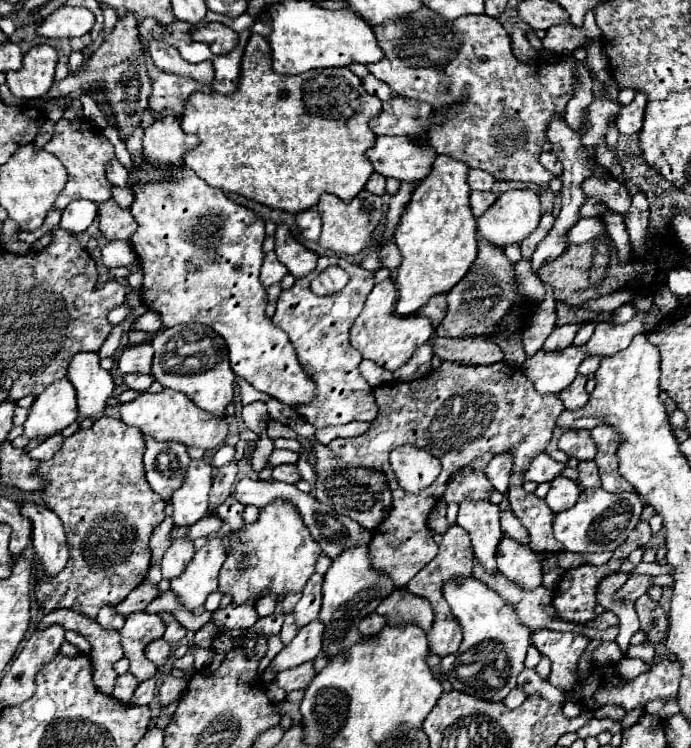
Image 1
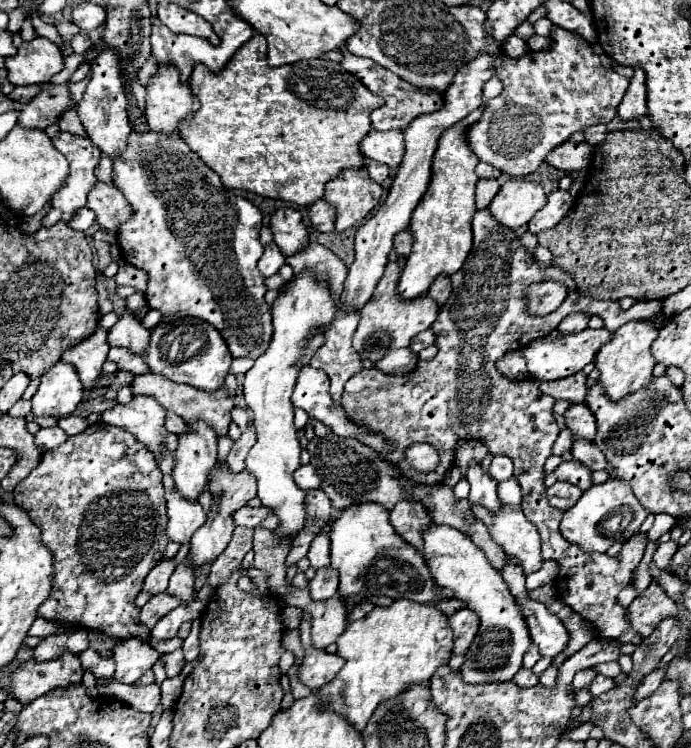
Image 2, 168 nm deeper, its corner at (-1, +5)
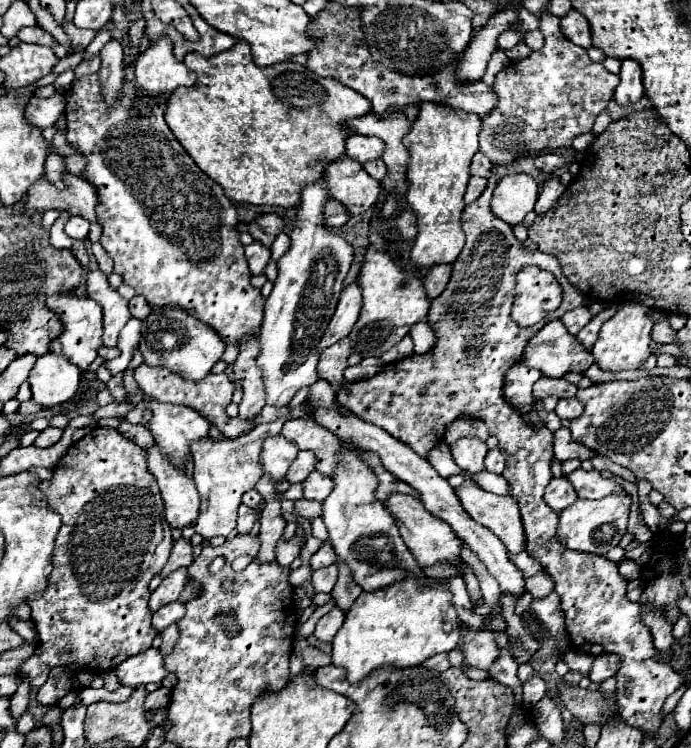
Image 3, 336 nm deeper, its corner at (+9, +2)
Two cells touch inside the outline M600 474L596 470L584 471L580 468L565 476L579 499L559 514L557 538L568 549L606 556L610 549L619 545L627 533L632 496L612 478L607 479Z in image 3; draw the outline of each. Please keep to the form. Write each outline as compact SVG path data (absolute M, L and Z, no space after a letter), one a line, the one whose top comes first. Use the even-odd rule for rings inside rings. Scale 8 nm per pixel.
M576 469L572 473L568 473L565 479L574 487L578 498L581 499L602 499L605 495L623 490L623 486L619 485L612 478L604 478L599 471L584 471L584 469Z
M624 489L605 495L602 499L576 499L559 514L558 541L574 551L606 556L610 549L619 545L627 533L631 503L632 496Z

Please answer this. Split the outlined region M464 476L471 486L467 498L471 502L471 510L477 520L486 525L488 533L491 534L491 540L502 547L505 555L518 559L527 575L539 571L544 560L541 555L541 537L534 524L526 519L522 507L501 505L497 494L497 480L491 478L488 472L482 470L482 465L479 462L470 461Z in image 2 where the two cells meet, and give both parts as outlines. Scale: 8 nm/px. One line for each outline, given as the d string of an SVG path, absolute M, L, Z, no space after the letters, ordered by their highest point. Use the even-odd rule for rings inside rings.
M470 461L464 476L471 486L467 498L469 502L486 507L492 514L499 510L501 502L497 494L498 482L491 478L488 472L482 470L479 462Z
M471 503L471 510L477 520L483 522L488 529L488 533L491 534L491 540L494 540L507 556L513 556L518 559L521 566L527 575L539 571L542 568L543 558L541 555L541 537L538 530L534 527L534 524L530 523L526 519L526 515L522 511L521 506L506 507L501 505L499 510L491 513L487 511L486 507L483 507L477 503Z

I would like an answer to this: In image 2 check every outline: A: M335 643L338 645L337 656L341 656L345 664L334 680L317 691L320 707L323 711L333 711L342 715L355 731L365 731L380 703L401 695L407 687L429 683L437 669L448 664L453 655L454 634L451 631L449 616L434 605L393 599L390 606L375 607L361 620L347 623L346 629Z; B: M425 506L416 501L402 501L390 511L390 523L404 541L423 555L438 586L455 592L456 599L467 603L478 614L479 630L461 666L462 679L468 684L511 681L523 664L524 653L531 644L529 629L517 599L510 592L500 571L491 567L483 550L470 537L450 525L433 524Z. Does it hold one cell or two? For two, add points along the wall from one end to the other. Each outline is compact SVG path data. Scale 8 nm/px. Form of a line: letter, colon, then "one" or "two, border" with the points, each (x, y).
A: one
B: two, border (431, 523), (423, 530), (423, 554)

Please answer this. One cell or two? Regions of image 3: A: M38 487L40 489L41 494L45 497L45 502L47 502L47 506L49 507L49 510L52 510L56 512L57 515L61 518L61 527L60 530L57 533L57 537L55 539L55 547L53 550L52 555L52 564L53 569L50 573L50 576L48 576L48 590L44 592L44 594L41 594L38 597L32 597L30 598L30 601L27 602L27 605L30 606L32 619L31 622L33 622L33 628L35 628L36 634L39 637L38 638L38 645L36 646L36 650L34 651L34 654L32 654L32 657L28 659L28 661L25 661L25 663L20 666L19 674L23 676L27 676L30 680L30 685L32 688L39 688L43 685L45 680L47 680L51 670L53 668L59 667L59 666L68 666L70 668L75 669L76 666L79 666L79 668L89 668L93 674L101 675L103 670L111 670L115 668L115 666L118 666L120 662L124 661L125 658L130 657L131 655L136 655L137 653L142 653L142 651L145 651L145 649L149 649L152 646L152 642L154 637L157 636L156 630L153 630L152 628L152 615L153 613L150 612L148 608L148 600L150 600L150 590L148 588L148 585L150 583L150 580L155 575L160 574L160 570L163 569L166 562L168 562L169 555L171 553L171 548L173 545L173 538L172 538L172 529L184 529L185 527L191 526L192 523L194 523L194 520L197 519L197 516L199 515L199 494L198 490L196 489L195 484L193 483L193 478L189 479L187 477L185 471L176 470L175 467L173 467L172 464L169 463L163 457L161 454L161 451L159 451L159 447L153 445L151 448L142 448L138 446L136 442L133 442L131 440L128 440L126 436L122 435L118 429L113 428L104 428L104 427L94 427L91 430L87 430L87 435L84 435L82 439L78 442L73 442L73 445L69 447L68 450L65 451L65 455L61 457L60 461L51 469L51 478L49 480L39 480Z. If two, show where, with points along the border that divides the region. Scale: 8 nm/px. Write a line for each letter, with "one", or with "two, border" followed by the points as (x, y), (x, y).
A: two, border (146, 449), (147, 467), (155, 479), (163, 504), (165, 520), (172, 528)

